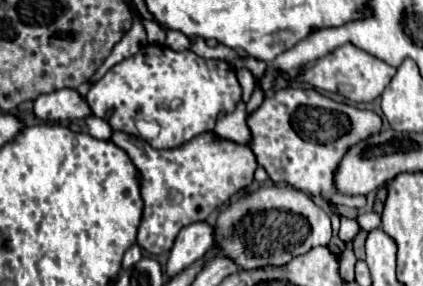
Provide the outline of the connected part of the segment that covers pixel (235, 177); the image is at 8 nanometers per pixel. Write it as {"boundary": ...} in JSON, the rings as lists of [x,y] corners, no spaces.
{"boundary":[[[118,130],[112,132],[112,142],[128,152],[142,176],[142,200],[148,206],[144,206],[136,242],[150,254],[170,250],[184,226],[206,220],[216,208],[250,186],[258,166],[248,146],[218,140],[214,132],[202,132],[172,150],[156,150],[146,140]]]}

